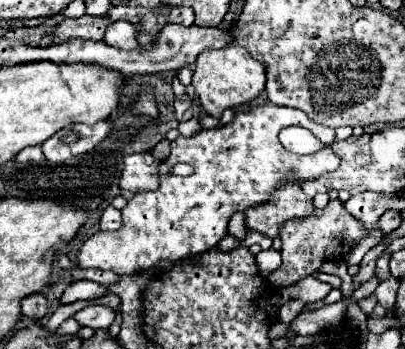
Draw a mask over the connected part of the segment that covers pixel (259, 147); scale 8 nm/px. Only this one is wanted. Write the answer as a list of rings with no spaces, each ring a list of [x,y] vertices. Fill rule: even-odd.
[[[257,105],[249,111],[235,111],[235,117],[231,123],[217,127],[217,129],[201,129],[199,133],[191,137],[179,135],[175,141],[171,141],[171,153],[165,161],[159,163],[159,189],[155,191],[139,191],[135,193],[133,199],[127,201],[123,213],[123,225],[117,231],[97,231],[91,237],[85,239],[81,245],[75,265],[79,269],[101,269],[101,271],[117,271],[117,275],[135,275],[141,271],[147,271],[161,261],[181,261],[197,253],[205,253],[213,249],[225,235],[227,235],[227,223],[233,213],[257,207],[265,201],[269,201],[275,191],[281,185],[287,183],[303,183],[309,179],[317,179],[321,175],[333,173],[341,159],[337,159],[337,153],[333,151],[333,143],[337,141],[335,131],[331,127],[319,125],[315,121],[309,121],[305,113],[299,109],[289,109],[289,107],[279,107],[279,105]],[[289,125],[299,125],[309,129],[321,143],[323,147],[317,153],[311,155],[297,155],[289,153],[281,141],[279,141],[279,131]],[[177,163],[187,163],[193,165],[193,173],[189,177],[181,177],[171,173],[171,169]]]

